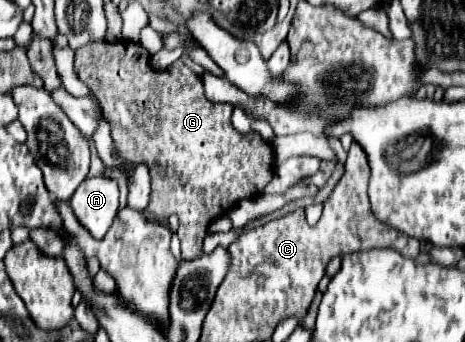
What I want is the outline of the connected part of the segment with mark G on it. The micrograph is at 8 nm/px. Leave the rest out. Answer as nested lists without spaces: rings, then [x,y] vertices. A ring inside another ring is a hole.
[[[92,41],[92,45],[84,45],[76,51],[74,69],[76,75],[88,85],[90,93],[98,97],[102,113],[110,121],[116,155],[122,157],[128,167],[144,163],[150,169],[152,195],[148,211],[156,217],[180,217],[178,237],[182,243],[182,259],[194,259],[202,255],[202,241],[212,219],[230,211],[238,201],[250,199],[252,195],[264,191],[266,183],[272,179],[272,147],[254,131],[246,135],[236,131],[232,125],[234,107],[228,103],[208,101],[204,97],[200,75],[188,69],[181,60],[167,69],[154,71],[150,59],[151,55],[140,43]]]

